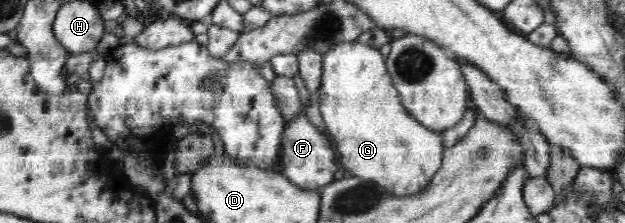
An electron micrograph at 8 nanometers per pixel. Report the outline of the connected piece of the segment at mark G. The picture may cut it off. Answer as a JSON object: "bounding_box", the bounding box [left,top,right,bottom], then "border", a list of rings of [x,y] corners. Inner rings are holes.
{"bounding_box":[319,42,443,196],"border":[[[340,42],[331,46],[323,55],[323,83],[319,90],[320,111],[326,125],[325,133],[334,138],[335,151],[340,156],[340,164],[352,177],[364,181],[384,184],[392,194],[405,196],[420,193],[441,167],[443,160],[443,140],[436,132],[420,124],[404,109],[399,90],[388,73],[384,56],[375,46],[358,42]]]}

